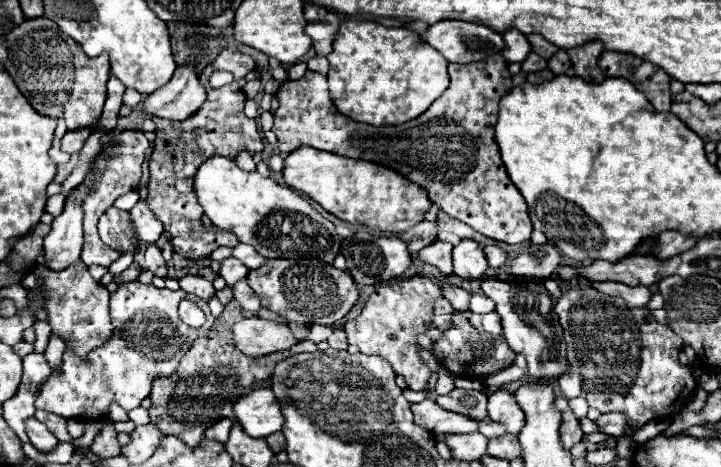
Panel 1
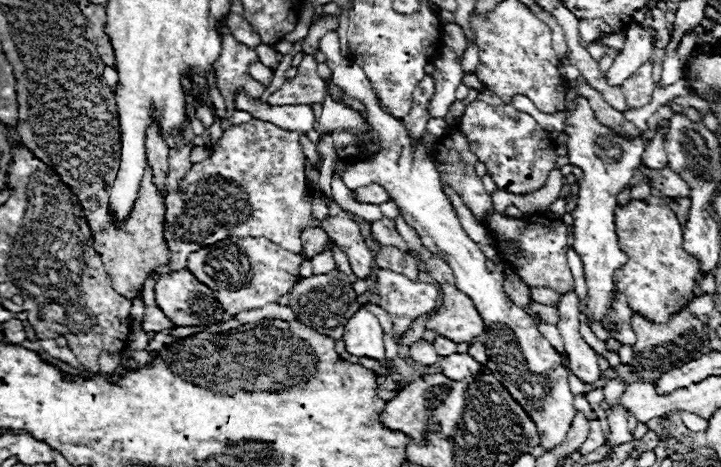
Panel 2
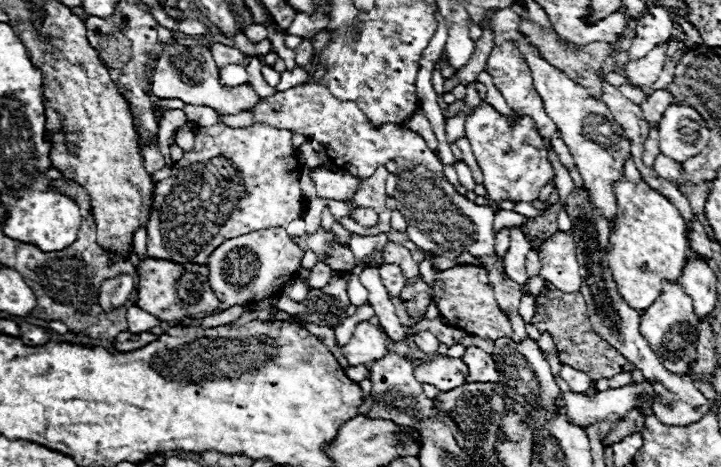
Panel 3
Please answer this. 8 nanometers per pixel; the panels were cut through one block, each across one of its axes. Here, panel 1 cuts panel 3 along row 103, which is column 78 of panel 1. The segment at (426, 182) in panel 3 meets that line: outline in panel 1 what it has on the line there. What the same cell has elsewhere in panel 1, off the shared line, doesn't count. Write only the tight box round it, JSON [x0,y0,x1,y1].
[28,262,112,356]

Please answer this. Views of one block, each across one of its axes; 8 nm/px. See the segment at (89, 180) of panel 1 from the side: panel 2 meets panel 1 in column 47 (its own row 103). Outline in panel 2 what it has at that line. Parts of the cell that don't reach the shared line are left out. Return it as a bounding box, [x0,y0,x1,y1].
[236,92,314,134]

